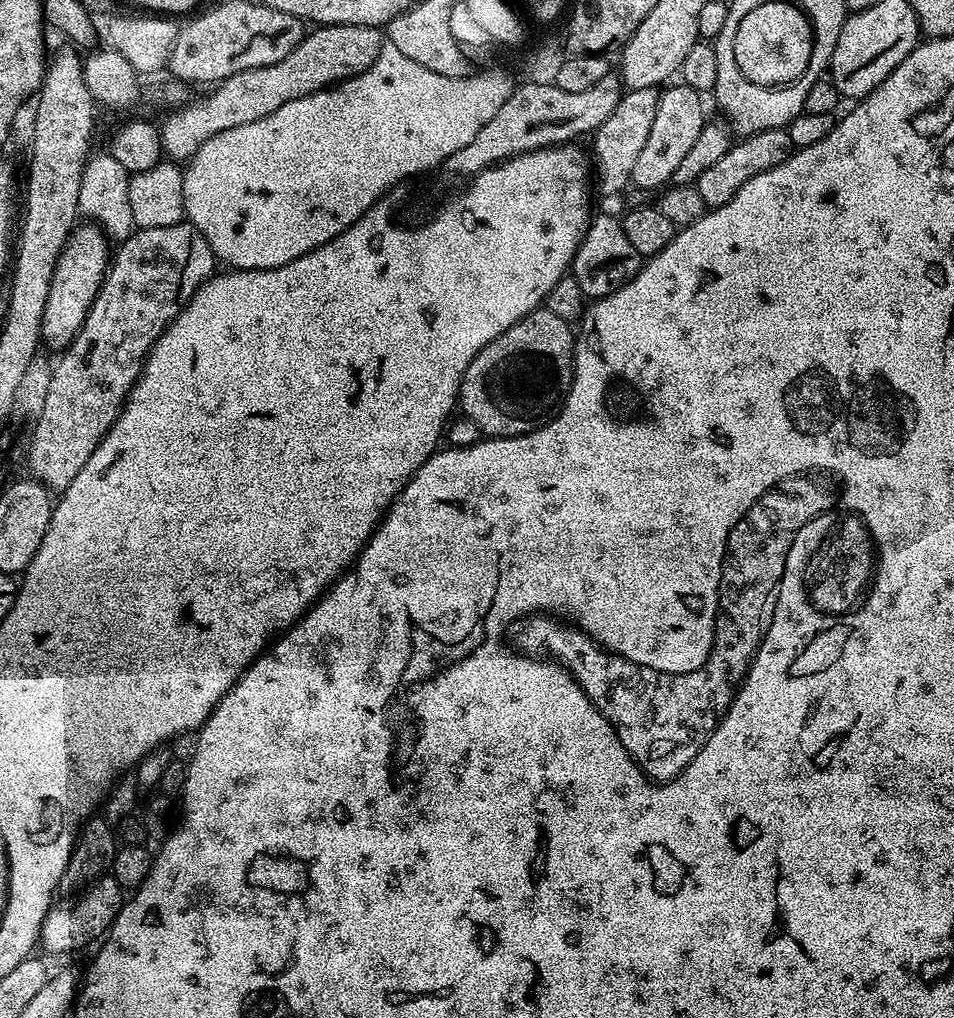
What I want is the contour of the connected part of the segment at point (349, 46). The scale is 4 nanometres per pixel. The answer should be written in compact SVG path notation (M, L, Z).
M316 26L311 29L282 58L282 62L274 62L274 66L262 66L254 70L242 70L242 74L234 74L221 80L205 100L185 103L172 110L159 125L160 141L164 147L164 156L172 162L184 162L214 134L222 130L230 130L230 126L246 126L246 122L258 122L258 118L266 118L266 114L274 114L286 102L294 102L294 98L309 96L330 88L334 84L349 80L352 76L362 74L376 61L382 47L381 29L370 26Z

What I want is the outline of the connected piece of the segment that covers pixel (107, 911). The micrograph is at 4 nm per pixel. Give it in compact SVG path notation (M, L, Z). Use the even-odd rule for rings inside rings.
M104 874L95 882L89 883L75 899L77 900L73 904L57 903L48 909L48 916L44 919L43 928L40 929L42 948L44 944L46 951L76 952L87 944L95 945L112 927L116 915L124 905L126 892L111 875Z

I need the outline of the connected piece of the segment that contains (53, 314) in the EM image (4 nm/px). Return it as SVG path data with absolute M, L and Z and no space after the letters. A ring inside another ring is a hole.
M88 226L73 228L60 256L56 259L54 274L50 282L50 292L46 294L46 310L44 317L40 319L40 335L43 343L55 350L63 350L68 347L70 341L76 337L98 290L104 281L104 273L107 272L110 263L109 241L99 227Z

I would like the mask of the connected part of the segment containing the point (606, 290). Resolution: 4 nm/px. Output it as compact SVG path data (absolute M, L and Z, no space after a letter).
M593 215L584 231L582 242L572 259L570 274L582 286L585 297L599 298L616 292L620 287L640 273L642 257L634 245L626 239L620 220L612 216Z

